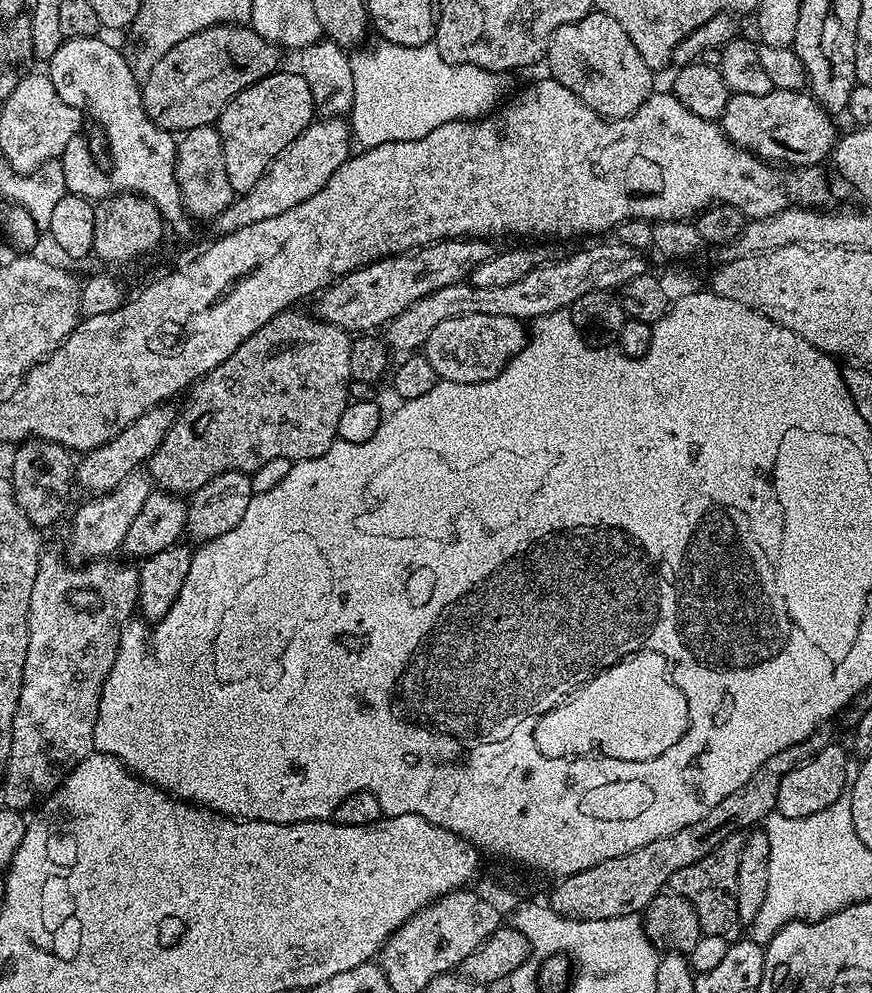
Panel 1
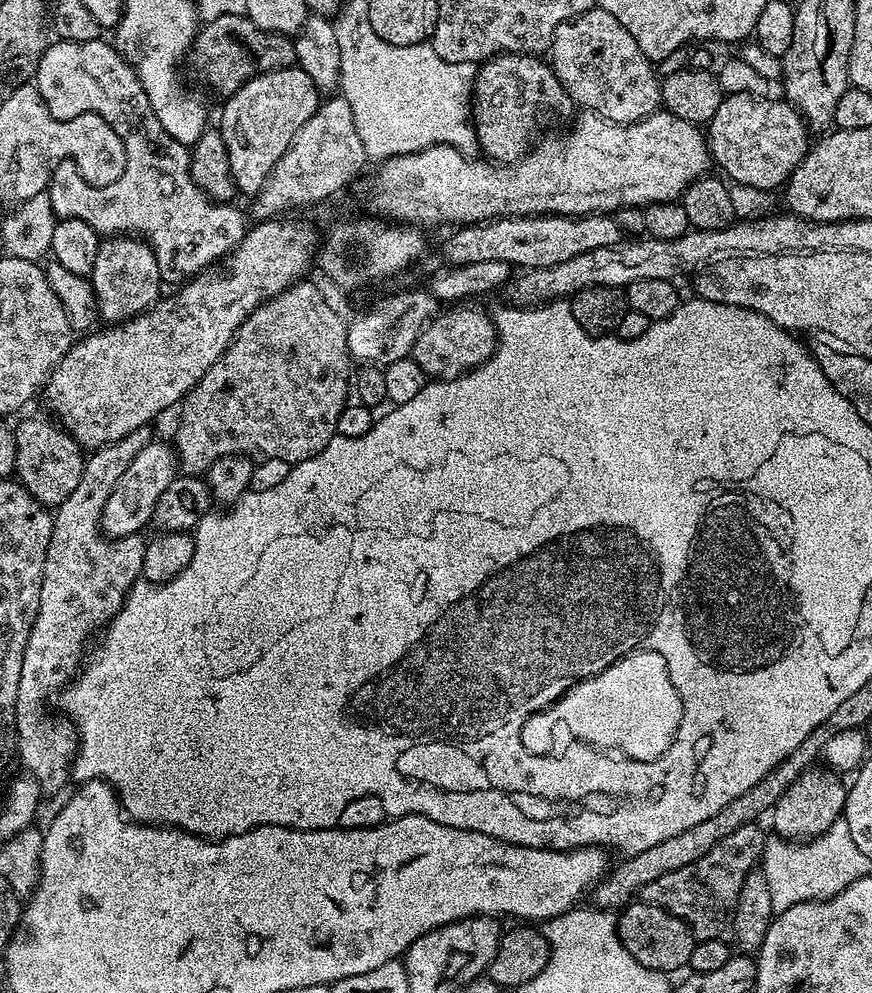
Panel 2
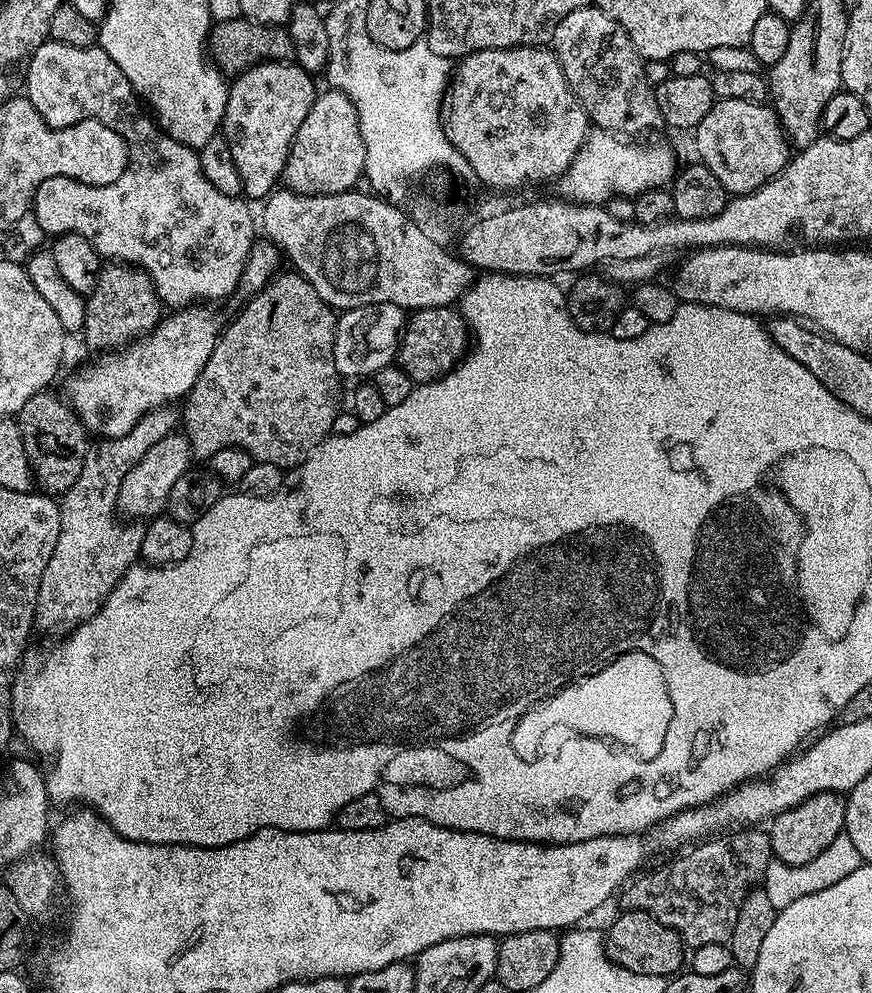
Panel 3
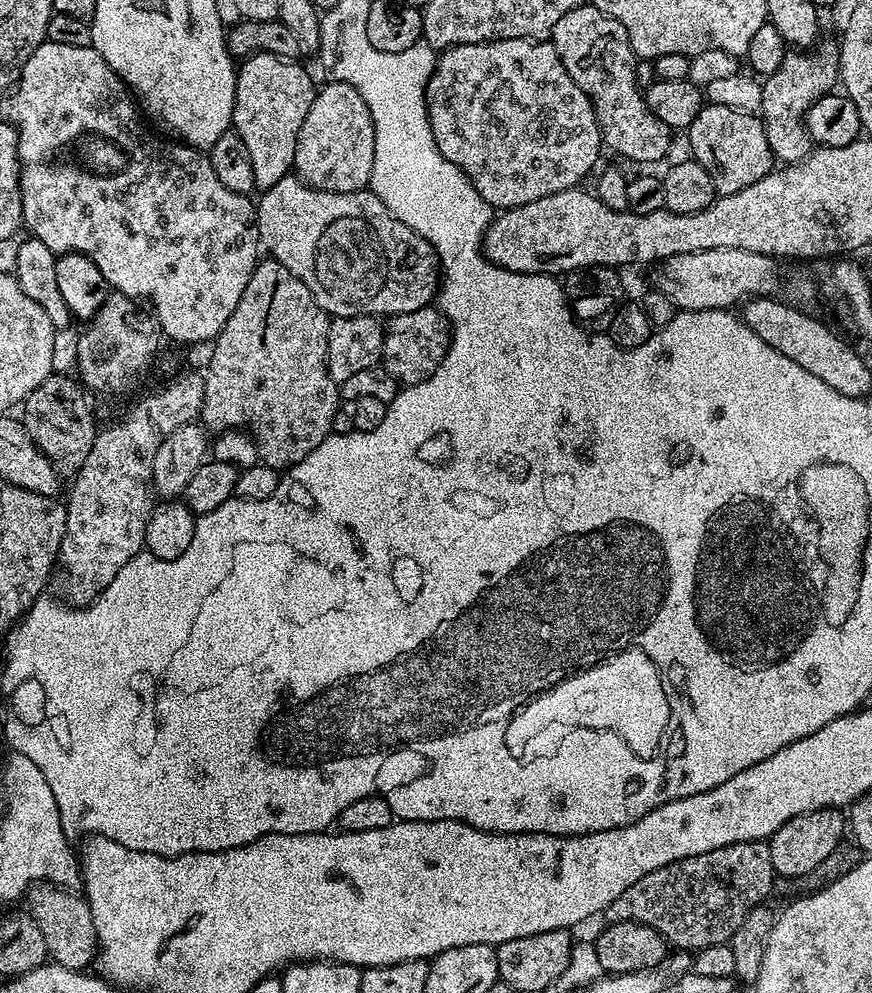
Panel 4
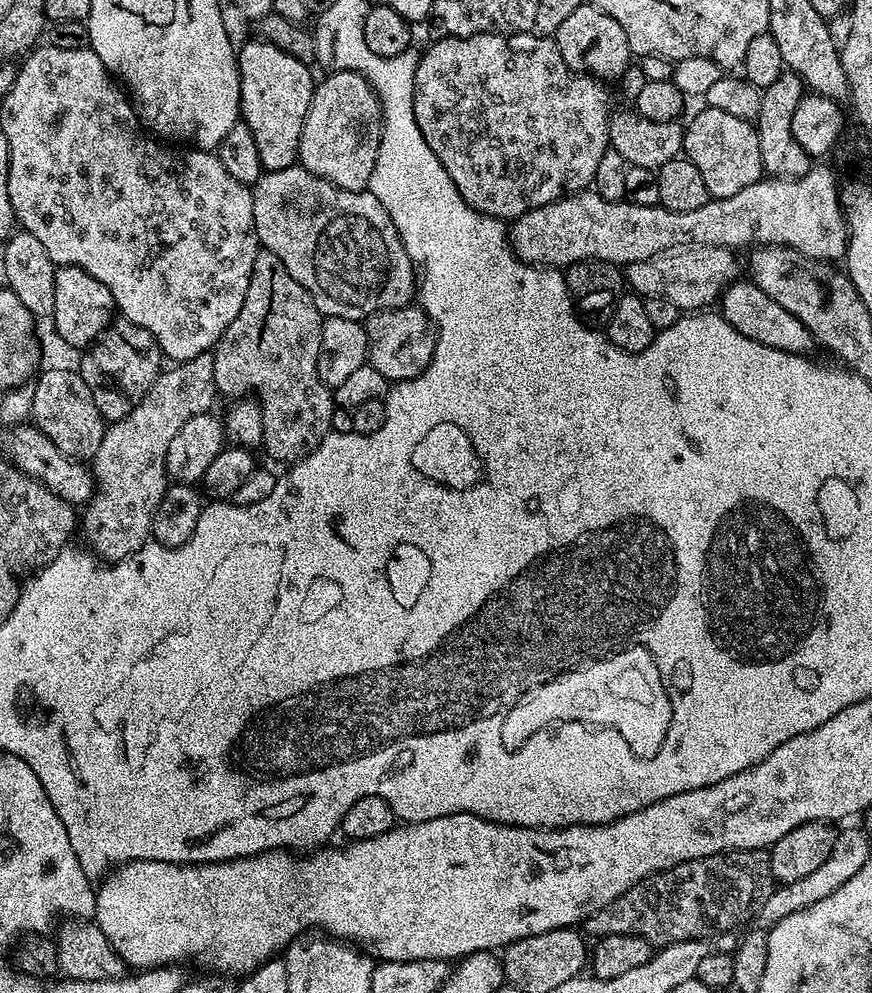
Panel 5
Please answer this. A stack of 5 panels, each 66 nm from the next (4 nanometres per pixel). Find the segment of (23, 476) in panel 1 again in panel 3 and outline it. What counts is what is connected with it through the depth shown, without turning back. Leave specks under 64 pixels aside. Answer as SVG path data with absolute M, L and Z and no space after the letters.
M52 390L36 393L22 406L18 415L18 423L22 434L22 442L26 446L26 458L32 467L35 483L48 494L68 492L70 486L74 486L74 482L78 482L78 474L82 474L82 462L86 458L90 447L90 434L84 428L84 423L78 418L78 414L71 404L63 395L55 396Z

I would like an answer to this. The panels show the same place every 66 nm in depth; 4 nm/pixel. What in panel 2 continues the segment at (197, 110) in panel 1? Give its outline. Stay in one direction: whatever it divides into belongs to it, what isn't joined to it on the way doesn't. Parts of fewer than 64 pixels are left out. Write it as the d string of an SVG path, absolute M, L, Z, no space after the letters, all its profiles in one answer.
M222 14L213 20L203 21L199 25L191 49L186 57L187 63L192 63L196 76L212 92L217 92L220 98L233 96L246 82L250 82L255 76L261 76L274 70L291 68L296 64L296 45L293 37L283 36L280 32L262 30L253 22L247 14Z

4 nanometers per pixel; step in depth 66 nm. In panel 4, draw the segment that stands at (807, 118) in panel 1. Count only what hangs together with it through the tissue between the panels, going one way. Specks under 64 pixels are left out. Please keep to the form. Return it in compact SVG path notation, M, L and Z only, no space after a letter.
M708 102L687 128L686 136L692 147L691 159L697 160L706 174L710 174L719 195L738 194L738 190L746 190L746 186L754 186L754 182L766 178L770 171L766 130L759 115Z

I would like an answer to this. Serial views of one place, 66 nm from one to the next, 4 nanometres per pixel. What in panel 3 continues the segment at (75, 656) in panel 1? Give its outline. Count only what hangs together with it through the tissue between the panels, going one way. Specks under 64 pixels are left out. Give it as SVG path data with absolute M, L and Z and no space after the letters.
M172 406L155 408L142 417L130 434L122 434L113 440L101 439L89 447L78 482L74 482L59 501L58 542L54 542L54 554L50 554L46 570L42 570L38 590L36 624L39 627L64 634L90 620L126 570L141 559L145 525L121 519L117 507L118 490L126 474L146 455L150 446L173 435L175 428L172 427L178 424L178 412L174 409Z

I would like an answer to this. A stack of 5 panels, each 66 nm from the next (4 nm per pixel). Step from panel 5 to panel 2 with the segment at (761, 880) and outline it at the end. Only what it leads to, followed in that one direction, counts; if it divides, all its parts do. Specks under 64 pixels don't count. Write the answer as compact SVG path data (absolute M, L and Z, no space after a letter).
M748 823L727 834L702 858L650 882L639 891L639 899L682 918L697 940L725 939L732 930L738 894L742 894L742 882L746 882L746 874L754 871L764 855L766 835L756 827L755 823Z

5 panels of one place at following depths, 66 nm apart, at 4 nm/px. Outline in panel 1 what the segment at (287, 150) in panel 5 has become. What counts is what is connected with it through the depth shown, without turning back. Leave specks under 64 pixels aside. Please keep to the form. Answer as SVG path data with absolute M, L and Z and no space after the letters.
M296 70L284 71L272 72L259 83L239 92L220 116L218 127L226 158L226 175L230 177L233 193L243 194L250 190L272 165L274 157L313 123L312 91L306 86L306 78Z

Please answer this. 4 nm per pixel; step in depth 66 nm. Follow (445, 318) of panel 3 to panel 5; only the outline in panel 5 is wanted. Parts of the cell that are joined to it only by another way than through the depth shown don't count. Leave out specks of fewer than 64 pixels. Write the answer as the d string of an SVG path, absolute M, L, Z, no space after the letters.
M419 306L391 308L367 317L368 358L367 363L385 376L389 382L413 380L430 366L436 349L436 325Z

